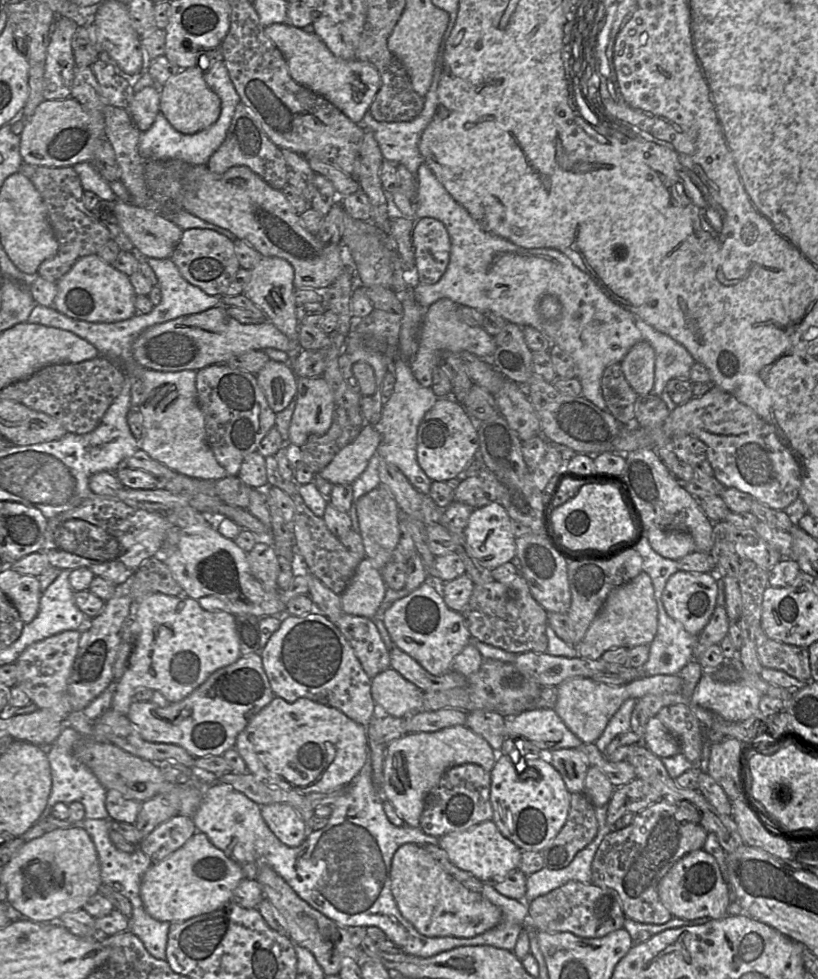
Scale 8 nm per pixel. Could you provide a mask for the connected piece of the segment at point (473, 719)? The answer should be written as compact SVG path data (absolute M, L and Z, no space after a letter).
M474 710L467 713L466 726L483 737L494 750L500 750L507 738L505 720L496 712Z

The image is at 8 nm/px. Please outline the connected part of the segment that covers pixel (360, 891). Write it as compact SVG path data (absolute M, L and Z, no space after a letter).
M367 742L367 761L365 762L364 766L358 773L358 775L353 779L353 781L346 786L346 793L340 797L333 805L332 805L332 813L328 817L328 822L325 827L323 827L320 830L317 831L308 831L307 836L305 840L302 842L297 847L289 847L282 843L270 830L270 828L267 826L265 823L264 819L261 816L260 812L260 807L258 804L256 804L254 801L249 799L246 795L243 793L237 791L232 785L230 784L224 784L224 783L218 783L215 782L206 789L204 792L204 795L200 801L200 804L195 811L195 813L192 815L192 819L195 823L195 826L197 828L197 831L201 831L205 833L209 839L209 841L218 849L224 852L224 854L232 859L234 862L236 862L241 868L244 873L244 878L246 878L246 869L245 866L246 864L249 863L256 863L258 864L259 862L263 862L270 866L279 876L281 876L285 882L296 892L296 894L305 902L307 902L311 907L325 915L327 918L331 919L338 925L342 927L354 927L354 926L360 926L360 927L377 927L381 929L385 935L386 935L386 940L389 940L393 942L396 946L398 946L402 953L407 954L407 955L413 955L413 956L418 956L421 958L428 958L432 957L434 955L437 955L441 952L448 951L457 947L461 946L491 946L507 951L513 952L518 936L520 932L528 926L529 922L529 917L528 917L528 904L525 903L523 900L515 900L515 899L510 899L506 896L501 895L496 891L496 889L493 887L493 883L483 883L483 887L481 890L481 895L485 897L489 902L497 906L502 913L502 919L501 922L494 928L487 930L486 932L477 935L473 938L456 938L456 937L427 937L419 933L415 927L407 921L402 914L400 913L397 904L395 902L395 899L392 894L391 890L391 878L390 878L390 869L391 869L391 862L394 853L397 851L397 849L402 846L405 843L414 843L418 845L426 845L426 844L432 844L432 845L437 845L439 846L439 838L435 836L431 836L428 834L425 834L423 830L420 827L410 827L407 825L403 825L401 827L397 827L390 823L388 820L384 809L383 809L383 802L385 801L383 799L382 793L380 789L377 789L372 782L371 779L371 762L369 759L369 750L368 750L368 742Z

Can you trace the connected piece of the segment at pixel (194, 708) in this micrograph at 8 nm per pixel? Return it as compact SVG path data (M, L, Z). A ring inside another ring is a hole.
M252 653L216 670L186 698L167 707L134 700L127 716L148 742L179 745L195 758L220 756L235 746L237 735L250 718L274 697L261 655Z

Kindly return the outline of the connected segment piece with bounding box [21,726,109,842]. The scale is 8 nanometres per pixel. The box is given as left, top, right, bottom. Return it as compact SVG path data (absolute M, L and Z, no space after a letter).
M65 726L56 741L46 749L52 775L52 789L40 819L21 836L25 842L41 837L46 833L43 820L51 815L52 807L58 802L66 804L80 802L85 808L85 819L109 818L105 807L107 789L93 772L75 756L75 744L79 739L81 736L75 730Z

